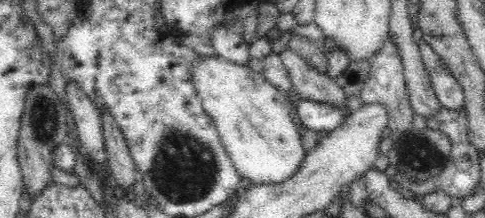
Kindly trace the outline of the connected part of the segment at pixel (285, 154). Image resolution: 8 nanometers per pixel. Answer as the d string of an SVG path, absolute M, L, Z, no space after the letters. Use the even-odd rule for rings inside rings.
M202 55L189 67L189 82L193 82L193 90L201 100L203 111L214 122L220 141L241 179L264 185L282 183L294 175L306 153L301 135L291 118L288 99L262 73L217 55Z

